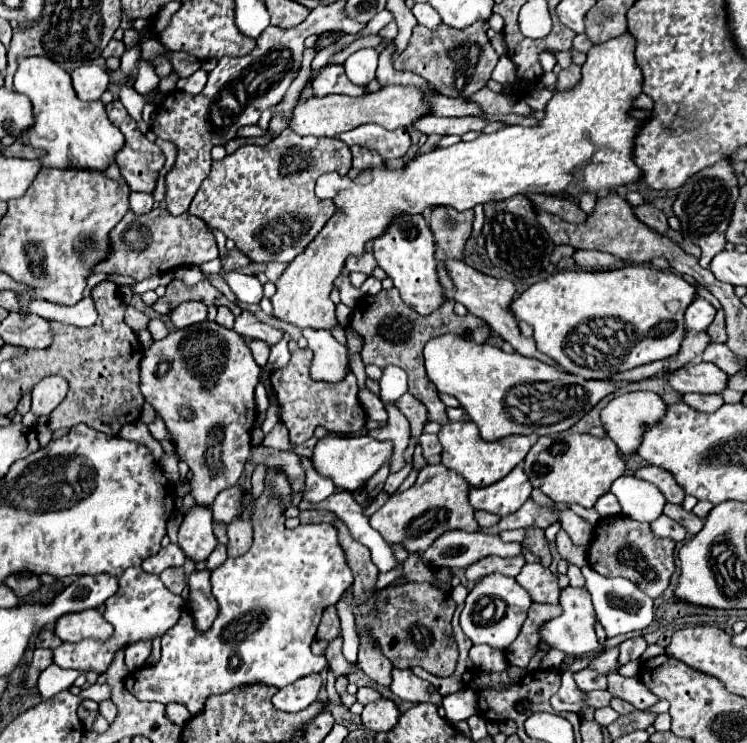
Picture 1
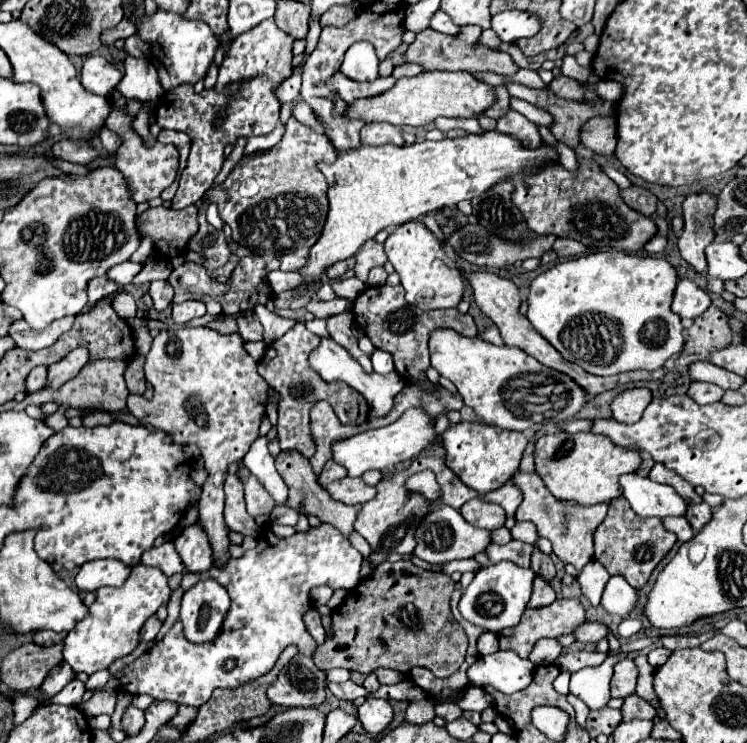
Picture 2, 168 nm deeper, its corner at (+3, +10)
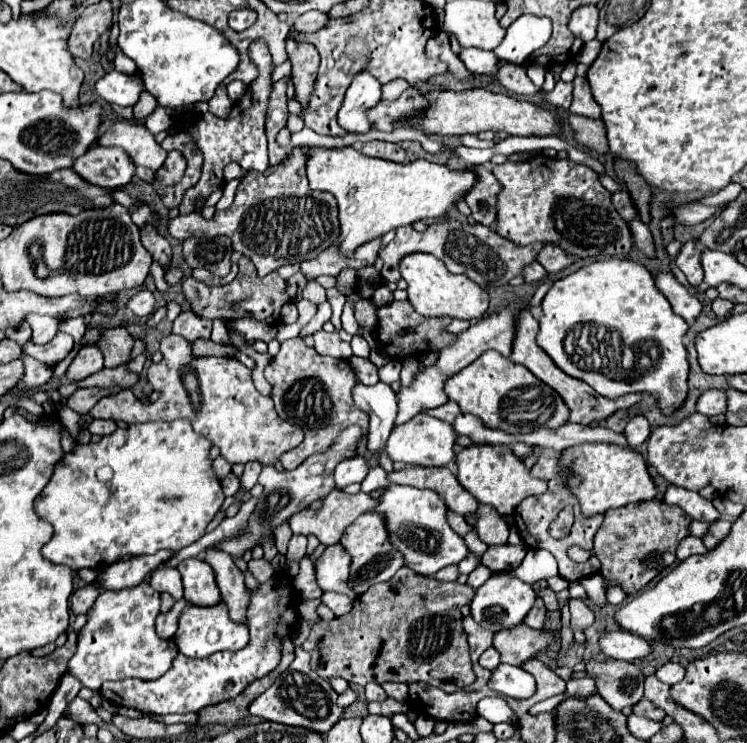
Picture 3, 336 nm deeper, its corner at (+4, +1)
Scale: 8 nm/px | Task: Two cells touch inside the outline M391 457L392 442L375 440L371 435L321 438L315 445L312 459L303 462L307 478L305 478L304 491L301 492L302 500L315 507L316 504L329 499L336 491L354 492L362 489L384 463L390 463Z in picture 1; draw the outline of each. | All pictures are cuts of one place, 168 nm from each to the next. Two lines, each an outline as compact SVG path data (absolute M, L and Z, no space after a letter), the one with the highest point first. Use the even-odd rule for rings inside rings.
M367 436L326 437L318 440L313 450L312 468L320 476L330 478L338 491L362 489L367 481L379 470L384 463L390 463L392 457L392 442L379 441Z
M306 459L303 462L304 471L307 471L307 478L305 478L304 491L302 491L302 500L312 504L314 507L316 504L322 503L325 499L329 499L332 494L338 491L335 487L335 483L325 476L320 476L317 472L314 472L312 468L312 461Z

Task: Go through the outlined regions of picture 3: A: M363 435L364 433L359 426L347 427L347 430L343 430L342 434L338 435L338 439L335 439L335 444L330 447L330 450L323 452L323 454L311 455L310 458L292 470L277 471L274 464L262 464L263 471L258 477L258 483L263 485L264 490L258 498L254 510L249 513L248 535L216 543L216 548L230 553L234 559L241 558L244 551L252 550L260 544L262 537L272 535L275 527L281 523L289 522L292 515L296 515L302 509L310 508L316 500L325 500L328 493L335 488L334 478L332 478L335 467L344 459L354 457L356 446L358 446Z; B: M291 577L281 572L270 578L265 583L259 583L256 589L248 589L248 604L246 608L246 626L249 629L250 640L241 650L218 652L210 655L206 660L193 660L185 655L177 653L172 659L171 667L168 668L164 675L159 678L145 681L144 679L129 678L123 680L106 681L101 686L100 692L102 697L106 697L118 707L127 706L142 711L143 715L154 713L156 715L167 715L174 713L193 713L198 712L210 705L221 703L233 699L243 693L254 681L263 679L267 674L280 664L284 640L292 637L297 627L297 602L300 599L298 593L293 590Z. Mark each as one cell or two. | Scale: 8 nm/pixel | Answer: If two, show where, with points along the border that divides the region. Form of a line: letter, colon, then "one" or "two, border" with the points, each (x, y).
A: one
B: one

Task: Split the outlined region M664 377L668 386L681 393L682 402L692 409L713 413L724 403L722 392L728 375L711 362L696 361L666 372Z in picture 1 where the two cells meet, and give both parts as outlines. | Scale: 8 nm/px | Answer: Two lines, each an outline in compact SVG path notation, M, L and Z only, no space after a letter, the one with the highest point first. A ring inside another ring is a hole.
M700 360L666 372L664 377L668 386L681 395L688 393L708 395L724 392L728 375L719 366Z
M688 393L682 395L682 402L685 402L685 404L697 411L713 413L723 405L724 399L722 393L708 395Z

